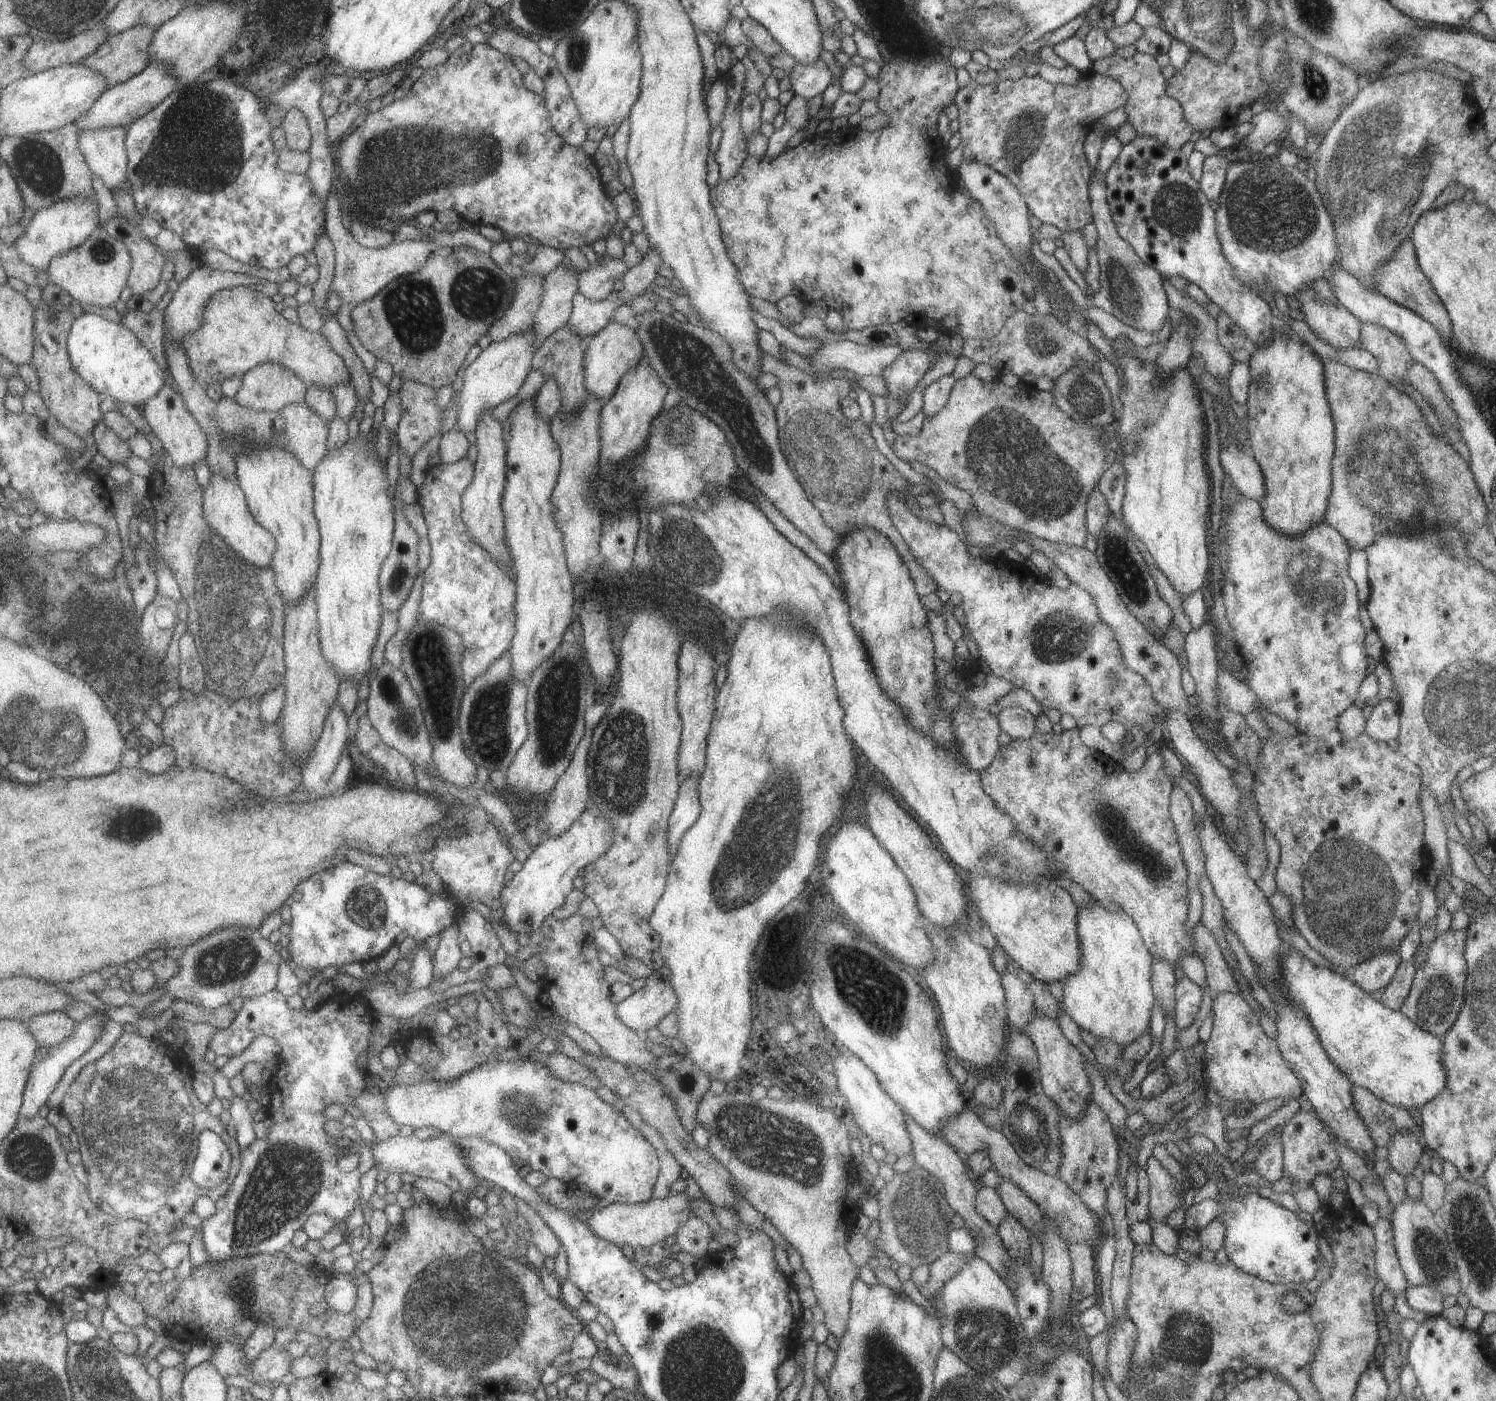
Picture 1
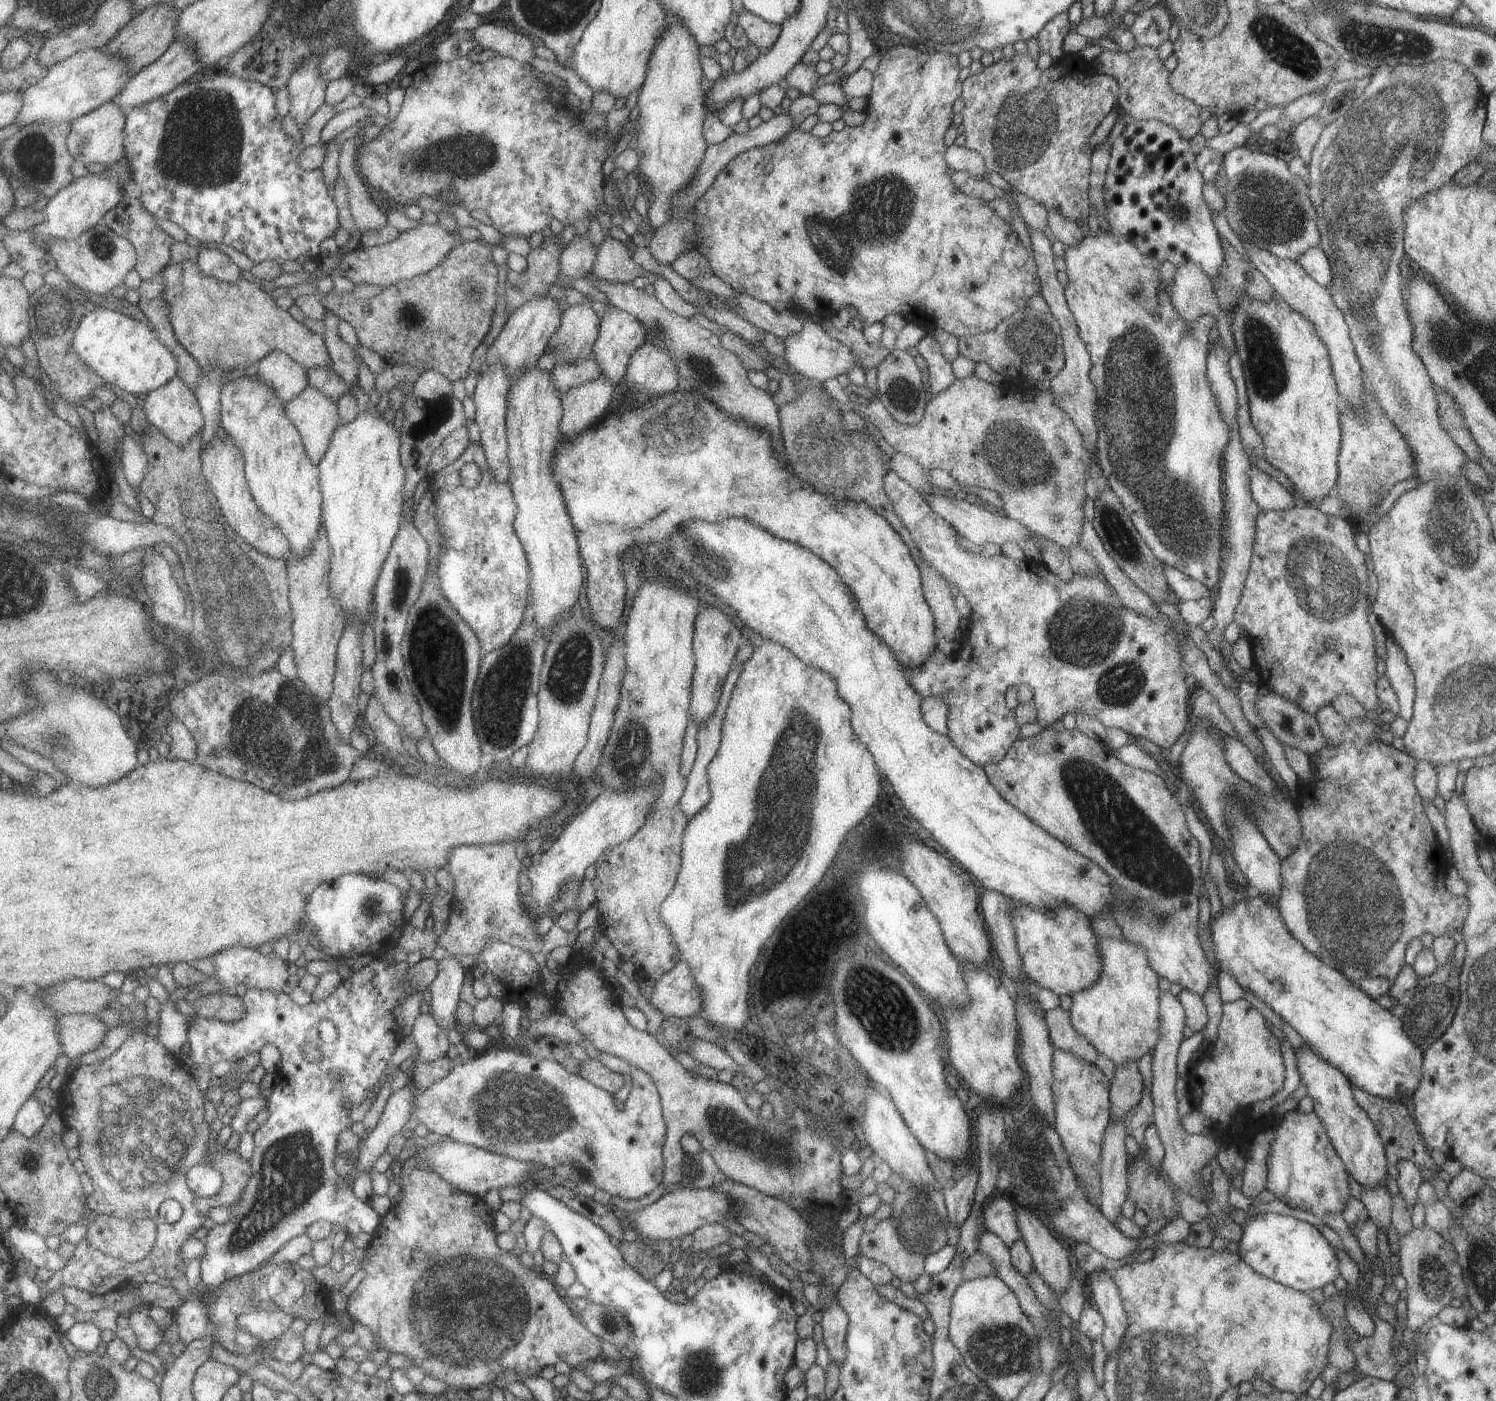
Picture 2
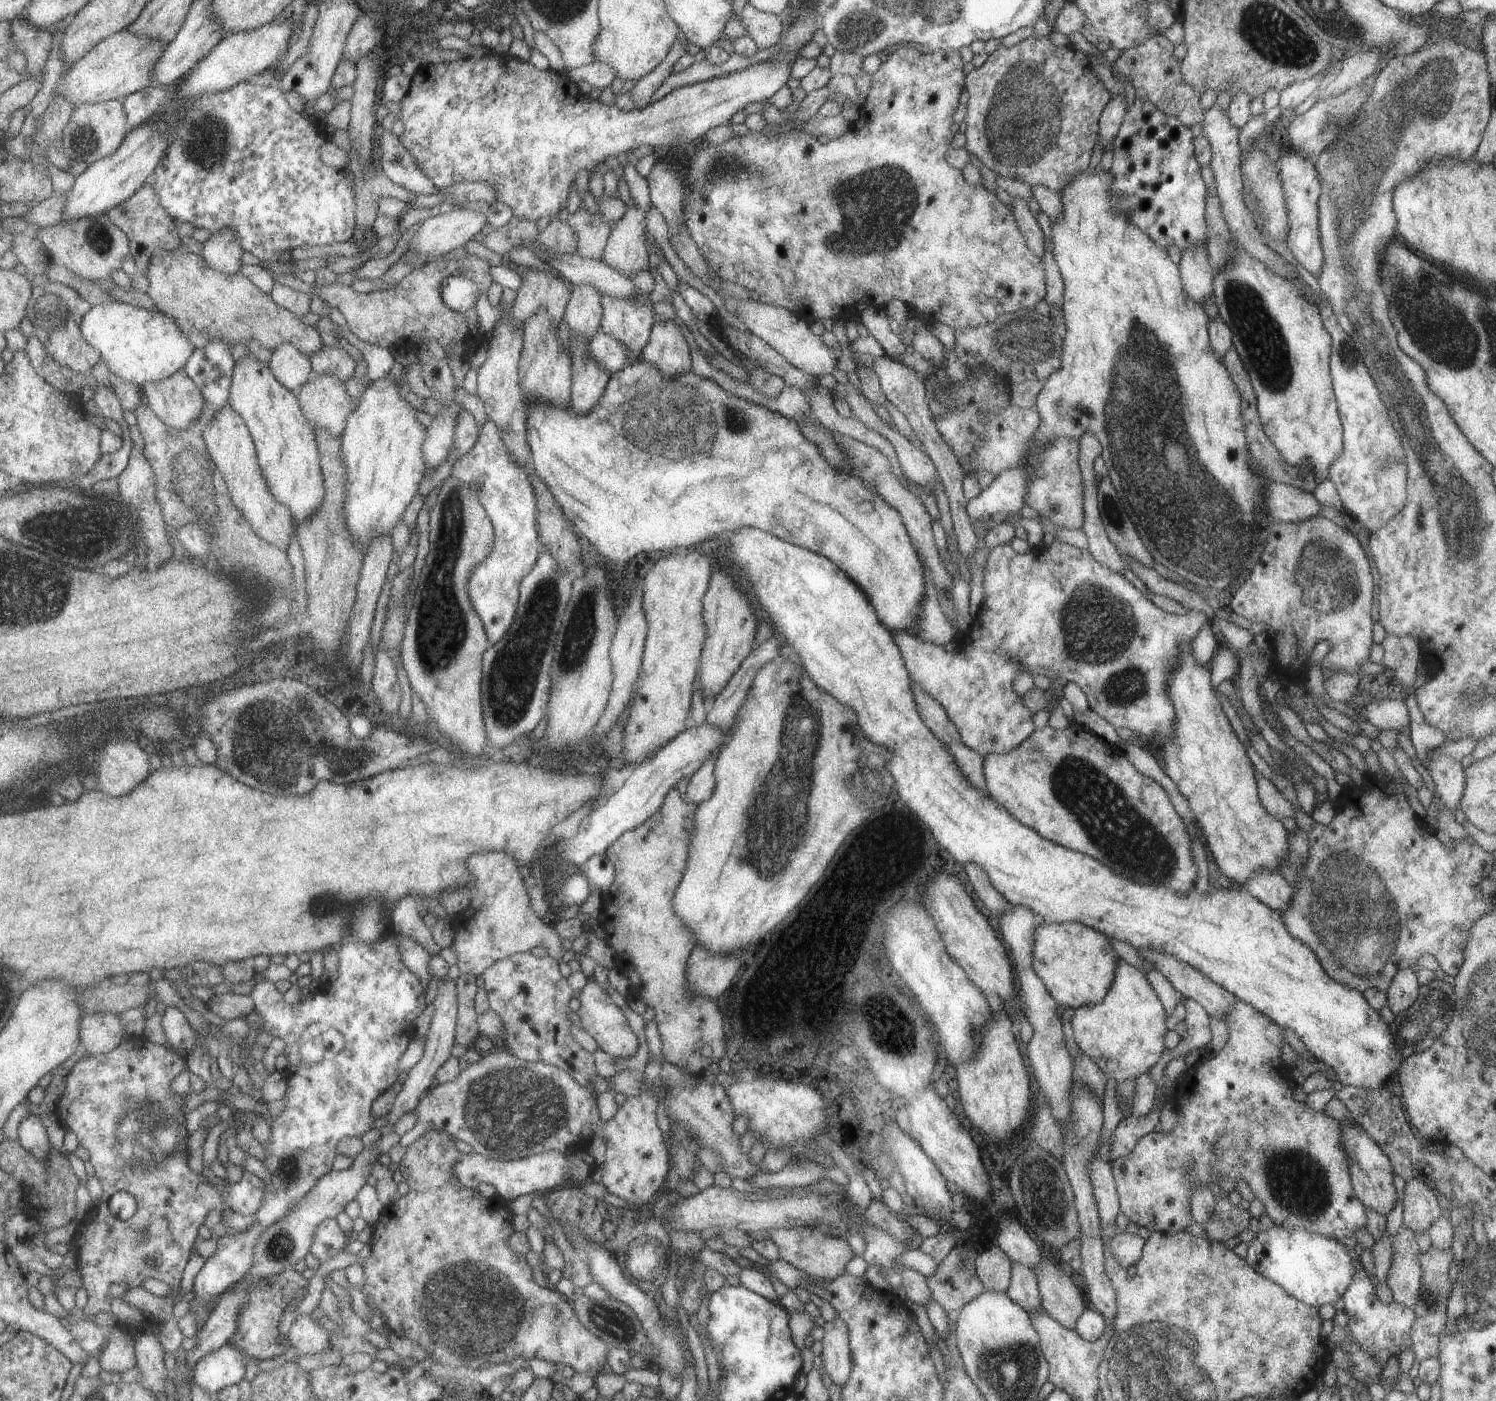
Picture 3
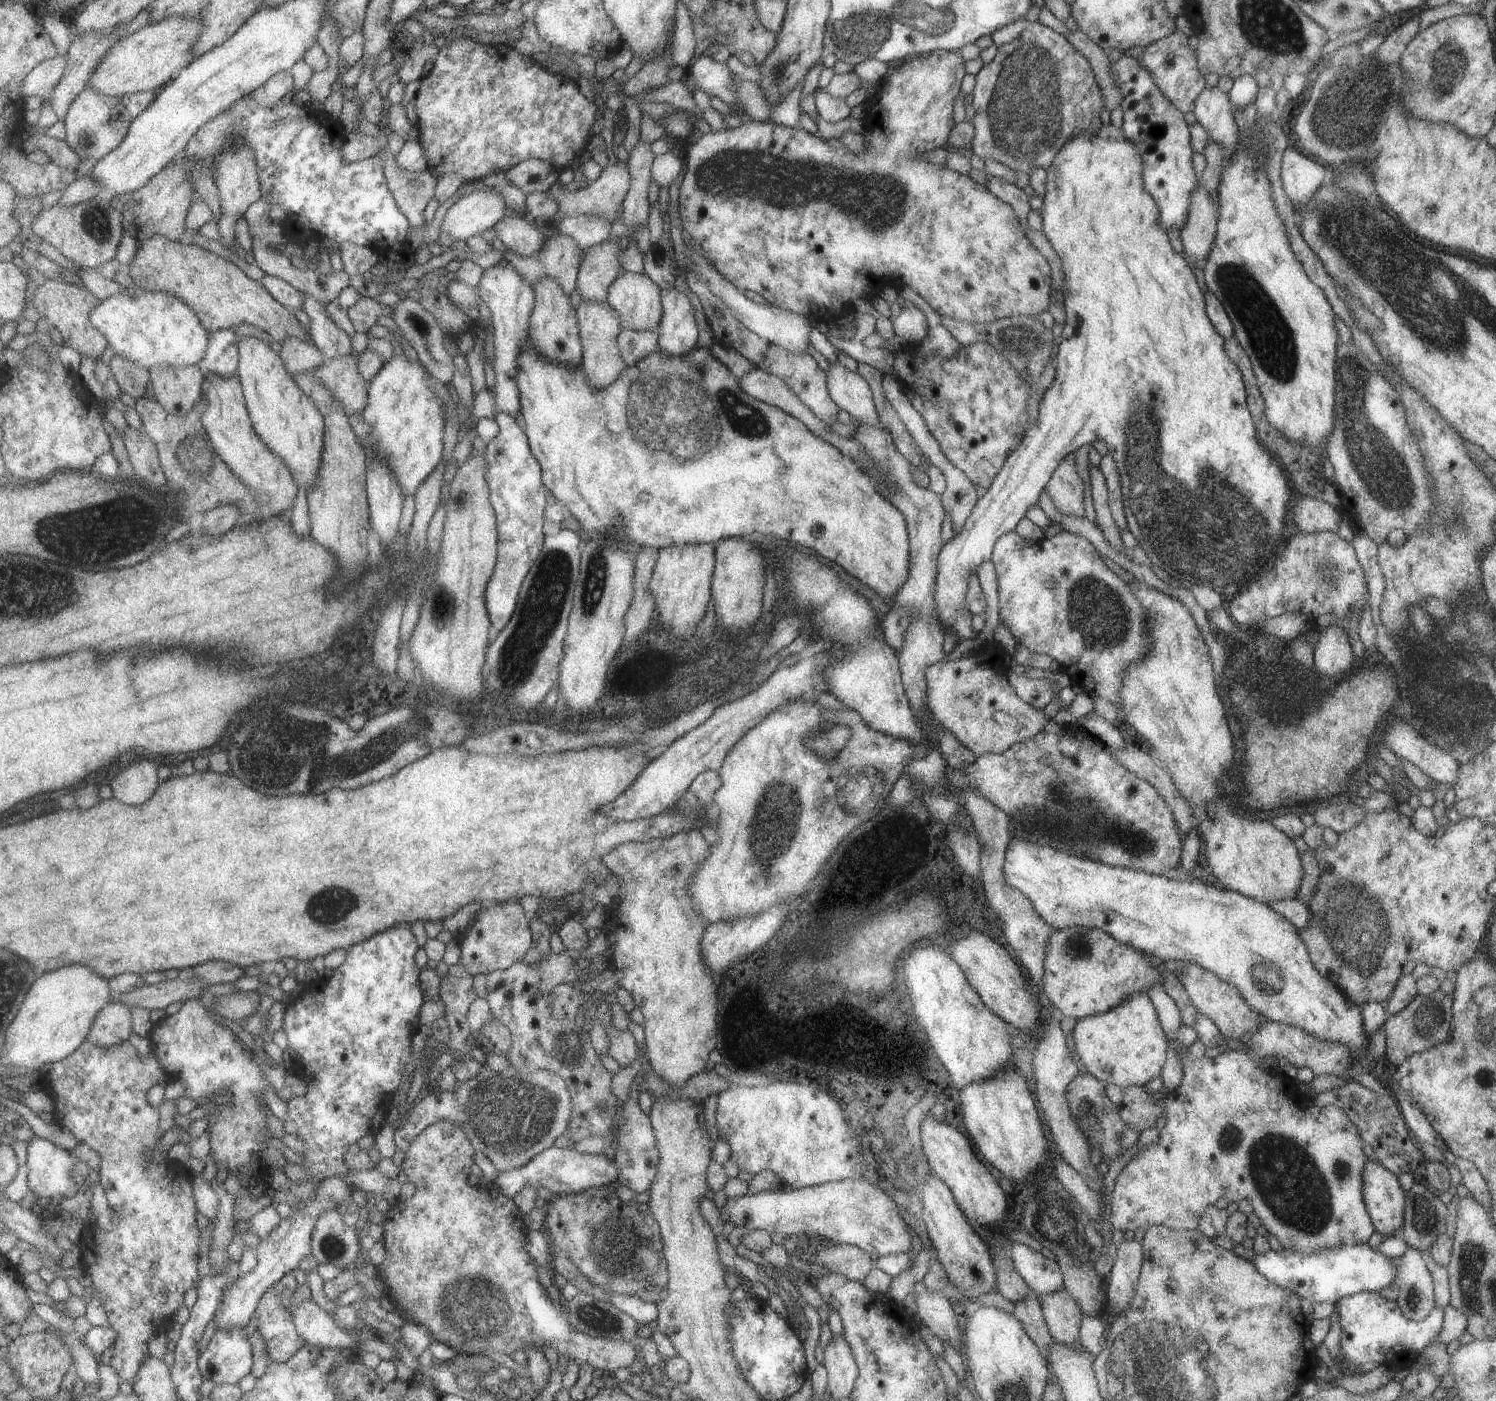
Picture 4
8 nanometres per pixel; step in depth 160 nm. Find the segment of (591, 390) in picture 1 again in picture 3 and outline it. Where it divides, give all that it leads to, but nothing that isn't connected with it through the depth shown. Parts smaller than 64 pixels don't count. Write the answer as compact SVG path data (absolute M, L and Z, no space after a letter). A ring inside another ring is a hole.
M639 290L635 298L618 299L608 294L600 296L602 317L599 328L624 344L629 363L639 358L656 317L654 302L649 295Z

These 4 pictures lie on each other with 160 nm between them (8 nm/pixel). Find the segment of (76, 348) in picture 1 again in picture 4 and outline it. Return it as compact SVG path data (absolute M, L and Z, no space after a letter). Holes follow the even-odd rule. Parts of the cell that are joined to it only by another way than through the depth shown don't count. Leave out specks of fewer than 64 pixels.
M138 286L135 290L124 289L122 293L101 302L99 307L93 310L91 321L101 333L105 334L115 353L149 370L165 365L171 367L199 365L205 359L212 340L212 335L205 329L198 313L189 304L172 293L149 291Z

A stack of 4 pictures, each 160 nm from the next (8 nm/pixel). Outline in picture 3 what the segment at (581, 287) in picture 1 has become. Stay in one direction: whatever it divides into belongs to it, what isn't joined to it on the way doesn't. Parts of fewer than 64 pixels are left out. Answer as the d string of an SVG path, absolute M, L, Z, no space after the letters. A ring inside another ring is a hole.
M627 205L623 216L611 226L602 252L606 265L631 279L637 270L647 270L649 266L644 241L645 214L637 205Z

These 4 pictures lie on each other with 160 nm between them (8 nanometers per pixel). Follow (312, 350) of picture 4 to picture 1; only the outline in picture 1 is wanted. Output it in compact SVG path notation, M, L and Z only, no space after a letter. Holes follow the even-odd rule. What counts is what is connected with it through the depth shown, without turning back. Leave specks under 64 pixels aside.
M267 363L252 368L242 378L243 382L234 399L244 407L256 411L282 411L287 405L305 403L308 384L290 368L281 363Z

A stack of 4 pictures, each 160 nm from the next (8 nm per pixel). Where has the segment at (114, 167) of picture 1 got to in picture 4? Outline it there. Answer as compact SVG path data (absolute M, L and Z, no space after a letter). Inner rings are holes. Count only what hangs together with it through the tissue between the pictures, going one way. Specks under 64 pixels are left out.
M87 88L73 102L67 119L64 121L66 140L81 159L103 159L127 139L134 118L135 116L131 115L119 97L105 96L105 94L95 92L95 88Z

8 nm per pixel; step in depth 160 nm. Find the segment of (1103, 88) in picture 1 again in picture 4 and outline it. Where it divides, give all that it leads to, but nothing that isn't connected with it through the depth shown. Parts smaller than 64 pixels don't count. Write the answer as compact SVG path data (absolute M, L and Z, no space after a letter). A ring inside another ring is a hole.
M1036 21L1030 22L1011 43L998 47L993 60L984 64L975 75L972 94L975 116L970 121L974 127L971 151L981 159L995 160L1011 171L1028 174L1036 167L1046 169L1072 135L1079 131L1085 135L1093 134L1102 126L1100 110L1104 99L1089 62L1071 47L1063 35Z

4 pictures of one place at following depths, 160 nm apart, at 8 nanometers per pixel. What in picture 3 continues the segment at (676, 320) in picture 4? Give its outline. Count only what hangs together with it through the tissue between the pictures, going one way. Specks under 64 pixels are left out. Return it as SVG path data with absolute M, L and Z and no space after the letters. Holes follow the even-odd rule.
M655 317L647 344L639 356L657 367L664 377L680 375L691 369L685 336L672 319Z

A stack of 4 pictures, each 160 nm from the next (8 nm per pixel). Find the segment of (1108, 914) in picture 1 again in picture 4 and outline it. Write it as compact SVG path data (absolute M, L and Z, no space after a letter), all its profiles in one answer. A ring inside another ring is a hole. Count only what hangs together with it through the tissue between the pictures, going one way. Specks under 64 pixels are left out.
M1135 992L1107 1012L1075 1020L1071 1035L1076 1053L1087 1072L1104 1084L1120 1088L1144 1087L1160 1075L1167 1056L1165 1032L1147 992Z

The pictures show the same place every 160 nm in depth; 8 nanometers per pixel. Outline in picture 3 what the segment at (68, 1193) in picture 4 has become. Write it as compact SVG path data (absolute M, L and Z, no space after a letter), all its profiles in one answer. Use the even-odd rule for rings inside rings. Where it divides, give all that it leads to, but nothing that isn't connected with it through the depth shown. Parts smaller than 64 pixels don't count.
M31 1115L20 1124L21 1144L39 1160L50 1157L52 1144L47 1127L41 1122L40 1116Z

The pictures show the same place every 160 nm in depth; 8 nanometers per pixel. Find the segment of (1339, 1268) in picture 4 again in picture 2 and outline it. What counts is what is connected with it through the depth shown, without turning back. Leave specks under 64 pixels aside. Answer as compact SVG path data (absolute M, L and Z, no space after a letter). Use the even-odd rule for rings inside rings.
M1275 1213L1249 1214L1238 1240L1238 1255L1257 1274L1300 1293L1319 1290L1333 1282L1340 1272L1335 1249L1320 1230L1305 1221Z

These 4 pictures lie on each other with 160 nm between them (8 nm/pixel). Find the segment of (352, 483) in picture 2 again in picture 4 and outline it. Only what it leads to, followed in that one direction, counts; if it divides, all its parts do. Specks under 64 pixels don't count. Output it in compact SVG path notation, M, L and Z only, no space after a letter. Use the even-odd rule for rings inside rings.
M404 355L394 357L369 382L370 404L362 413L365 421L374 426L376 439L371 449L365 449L368 464L373 453L377 453L380 459L387 459L399 478L399 484L403 486L405 496L415 496L421 484L442 461L442 436L446 420L444 412L441 412L442 402L429 384L431 378L429 370L420 361L411 362Z

